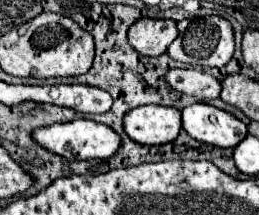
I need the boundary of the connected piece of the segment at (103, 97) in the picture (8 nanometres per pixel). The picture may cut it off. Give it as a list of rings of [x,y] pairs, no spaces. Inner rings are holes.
[[[60,86],[60,106],[82,114],[104,114],[112,106],[112,96],[94,86]]]

